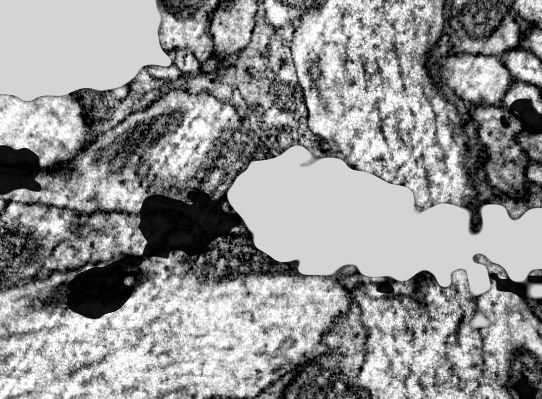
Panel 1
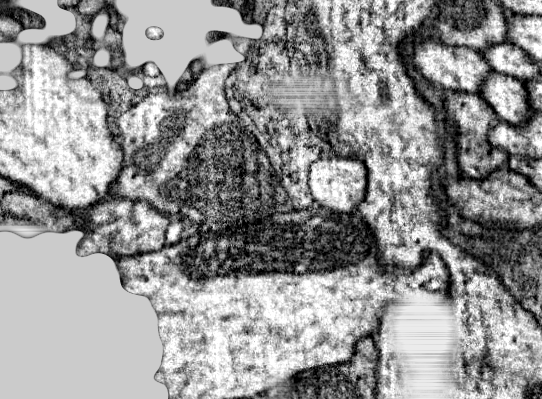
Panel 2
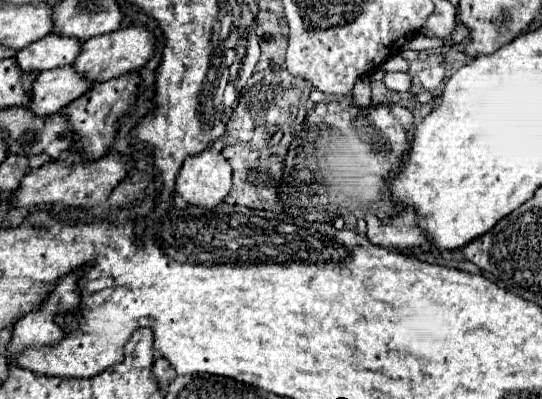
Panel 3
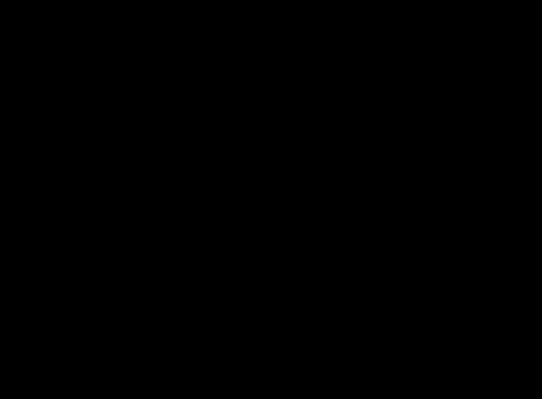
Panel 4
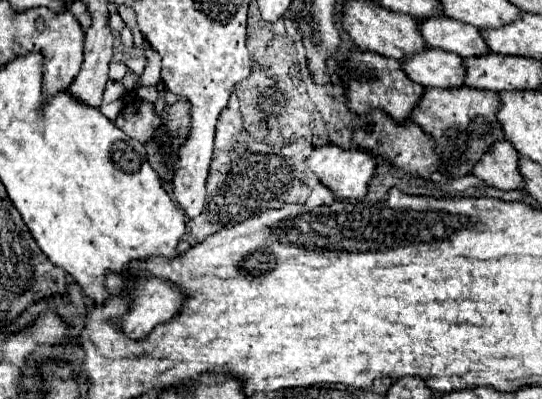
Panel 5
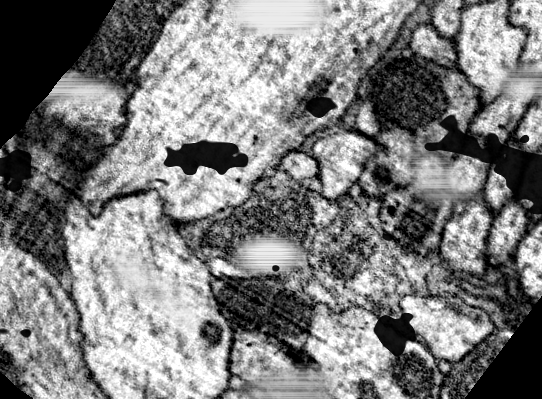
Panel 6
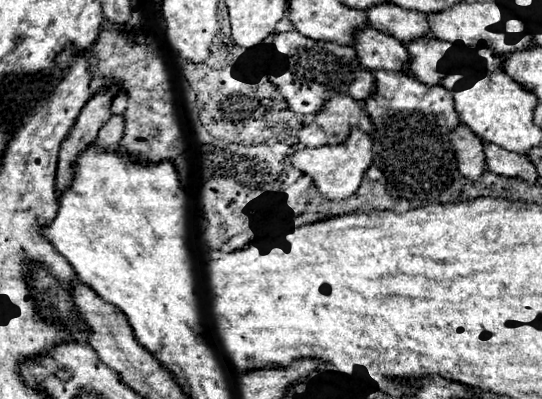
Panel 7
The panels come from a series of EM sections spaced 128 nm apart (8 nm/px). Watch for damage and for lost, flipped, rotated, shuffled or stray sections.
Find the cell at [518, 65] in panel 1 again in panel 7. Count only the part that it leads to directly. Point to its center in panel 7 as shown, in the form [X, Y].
[405, 25]

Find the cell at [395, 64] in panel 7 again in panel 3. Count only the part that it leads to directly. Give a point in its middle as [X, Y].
[50, 91]

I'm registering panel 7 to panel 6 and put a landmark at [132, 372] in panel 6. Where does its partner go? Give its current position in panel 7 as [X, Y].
[63, 202]

